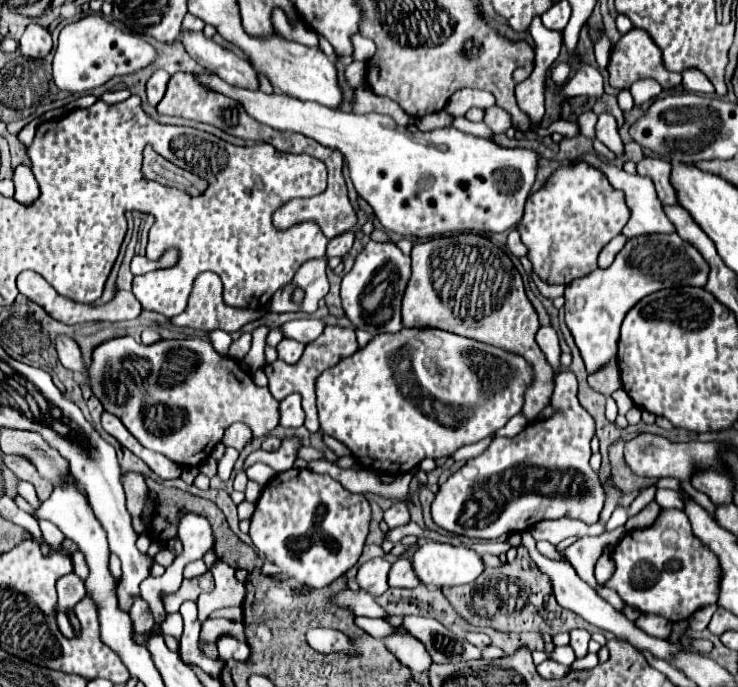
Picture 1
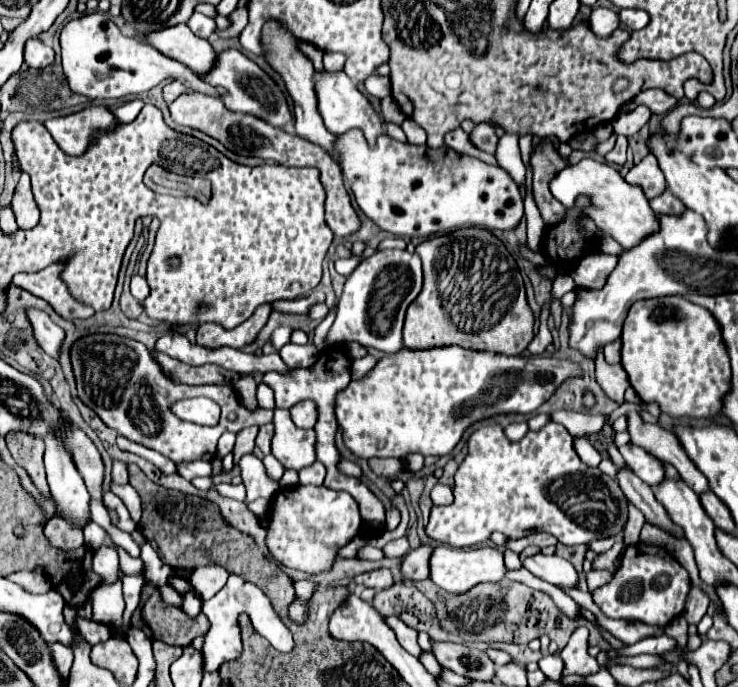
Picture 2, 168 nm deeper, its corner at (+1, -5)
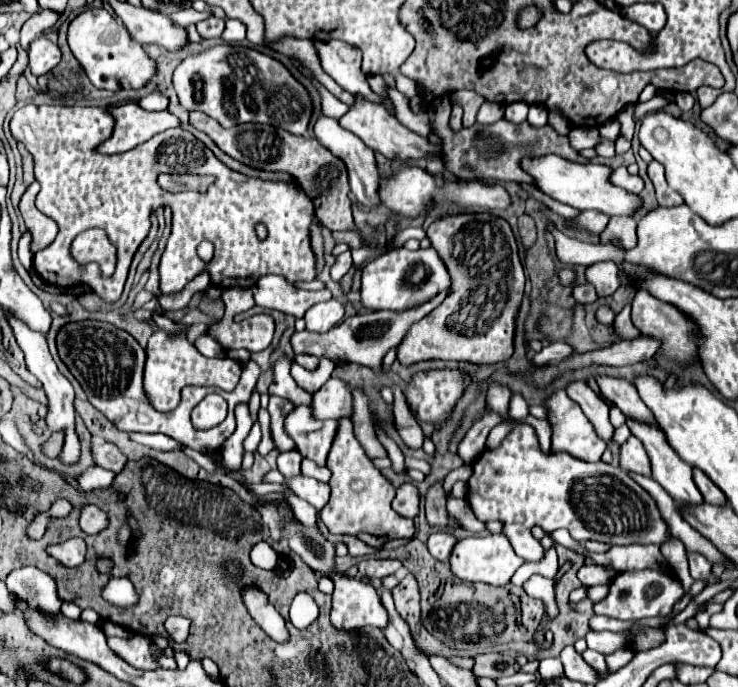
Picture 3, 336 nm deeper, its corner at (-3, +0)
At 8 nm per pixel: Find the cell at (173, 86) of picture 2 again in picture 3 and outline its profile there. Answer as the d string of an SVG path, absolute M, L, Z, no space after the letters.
M221 43L203 53L187 55L173 73L173 87L187 111L203 111L223 127L247 121L269 123L273 119L275 127L283 125L293 135L307 133L311 117L309 93L293 79L283 63L255 49Z

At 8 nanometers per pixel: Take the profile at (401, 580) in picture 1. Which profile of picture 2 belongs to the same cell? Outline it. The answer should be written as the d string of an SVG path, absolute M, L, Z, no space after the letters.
M421 544L415 550L409 550L409 554L403 558L401 564L401 574L403 580L413 582L413 580L425 580L429 578L429 556L433 552L433 546Z

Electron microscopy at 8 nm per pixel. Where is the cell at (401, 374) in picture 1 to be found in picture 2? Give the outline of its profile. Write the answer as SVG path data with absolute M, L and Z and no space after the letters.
M461 346L431 350L403 348L397 354L379 360L363 380L351 382L345 392L339 392L335 400L335 414L347 448L359 458L403 458L409 452L443 456L455 448L463 432L473 422L503 412L535 412L565 380L581 374L583 370L577 362L557 360L553 356L503 356L491 352L473 352Z

